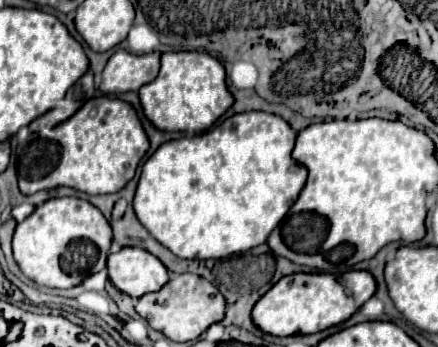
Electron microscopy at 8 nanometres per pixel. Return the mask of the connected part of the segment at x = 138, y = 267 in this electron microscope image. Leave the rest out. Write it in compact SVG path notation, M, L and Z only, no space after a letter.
M122 247L118 253L110 253L108 261L106 261L106 271L108 271L108 279L112 281L114 287L118 287L122 293L130 295L130 297L142 297L144 293L150 291L158 291L168 279L168 269L160 263L160 259L156 259L152 253L140 249L140 247Z

